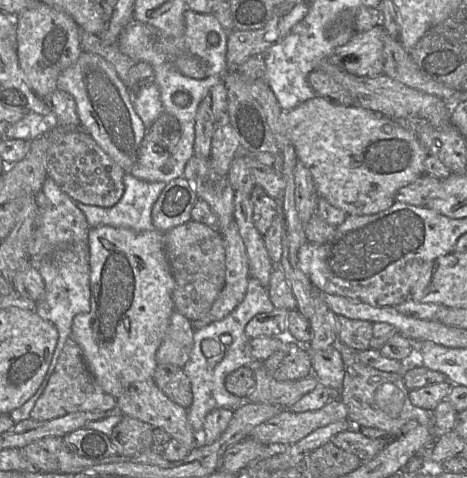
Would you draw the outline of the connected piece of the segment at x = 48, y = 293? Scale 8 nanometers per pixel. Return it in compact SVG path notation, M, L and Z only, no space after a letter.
M87 248L85 252L73 252L69 249L64 249L41 260L36 265L45 283L45 293L38 301L36 301L35 312L42 319L47 320L55 325L58 330L58 340L43 383L27 402L25 402L21 407L9 413L15 424L23 420L30 419L30 413L37 400L43 394L48 381L56 367L65 342L71 335L74 316L79 313L87 313L90 310L89 248Z

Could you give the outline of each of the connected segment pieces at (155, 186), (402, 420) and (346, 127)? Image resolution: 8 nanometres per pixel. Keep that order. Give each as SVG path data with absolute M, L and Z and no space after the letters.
M130 173L123 177L124 193L120 200L110 207L99 207L75 202L76 206L84 213L90 228L99 226L112 226L117 228L130 228L136 231L156 230L152 222L152 208L166 187L165 182L146 182L136 178Z
M340 343L338 347L345 366L340 400L347 406L348 418L357 426L356 428L378 428L396 438L406 434L417 425L423 425L431 428L437 439L439 432L433 425L431 411L417 407L411 402L410 390L404 383L403 372L384 372L366 366L359 361L359 351Z
M316 96L289 111L285 111L283 123L287 136L295 149L297 159L302 162L312 174L318 196L325 198L331 205L343 210L347 215L372 215L387 210L395 203L395 195L400 188L409 185L424 175L424 161L428 156L424 147L408 128L382 113L358 105L341 106L324 97Z

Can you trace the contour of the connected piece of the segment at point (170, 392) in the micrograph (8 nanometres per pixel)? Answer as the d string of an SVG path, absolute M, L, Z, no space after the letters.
M157 364L153 380L173 402L188 409L193 402L191 381L184 371L172 364Z

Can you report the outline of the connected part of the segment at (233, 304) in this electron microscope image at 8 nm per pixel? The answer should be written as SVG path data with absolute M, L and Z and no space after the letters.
M233 220L221 233L225 248L225 285L209 312L201 319L191 321L194 330L219 321L230 314L244 299L251 278L244 241Z

